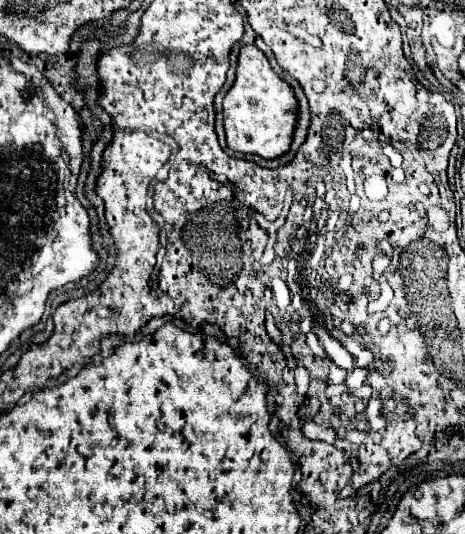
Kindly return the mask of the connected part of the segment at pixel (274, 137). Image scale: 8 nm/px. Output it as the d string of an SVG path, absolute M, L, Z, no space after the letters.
M244 45L238 55L236 81L224 97L226 143L232 151L278 159L290 151L298 123L298 99L288 81L280 79L256 45Z

